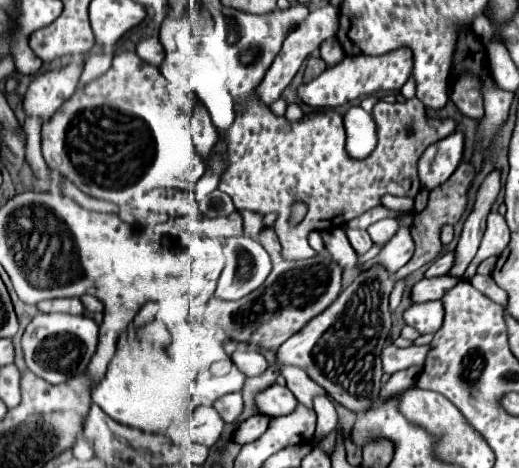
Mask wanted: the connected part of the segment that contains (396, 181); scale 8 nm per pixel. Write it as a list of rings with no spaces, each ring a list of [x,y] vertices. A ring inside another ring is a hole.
[[[416,97],[394,105],[378,101],[372,113],[378,123],[378,147],[368,159],[354,161],[346,155],[346,133],[342,117],[336,111],[324,109],[304,115],[298,123],[288,123],[284,117],[272,115],[258,101],[248,103],[246,113],[228,131],[230,167],[222,175],[218,189],[232,197],[236,209],[278,213],[274,231],[284,247],[284,259],[314,257],[316,251],[308,245],[310,231],[346,225],[350,219],[380,205],[380,197],[386,193],[416,197],[420,191],[418,159],[424,149],[448,137],[458,127],[456,119],[440,121],[428,117],[424,103]],[[294,203],[308,207],[304,219],[296,225],[290,223]]]

